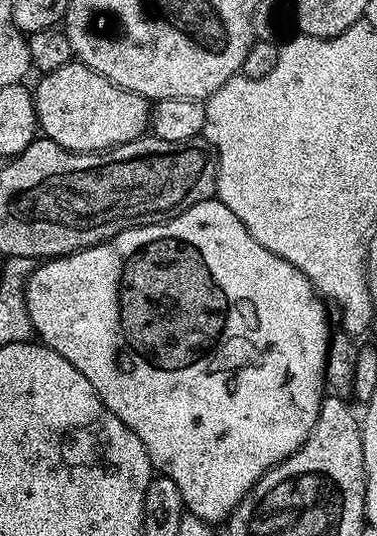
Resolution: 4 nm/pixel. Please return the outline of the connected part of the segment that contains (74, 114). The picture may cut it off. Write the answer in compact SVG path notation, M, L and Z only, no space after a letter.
M74 60L63 68L55 68L55 72L40 75L36 80L33 103L40 133L65 150L79 154L109 150L142 137L150 129L150 99L119 88L81 62Z

